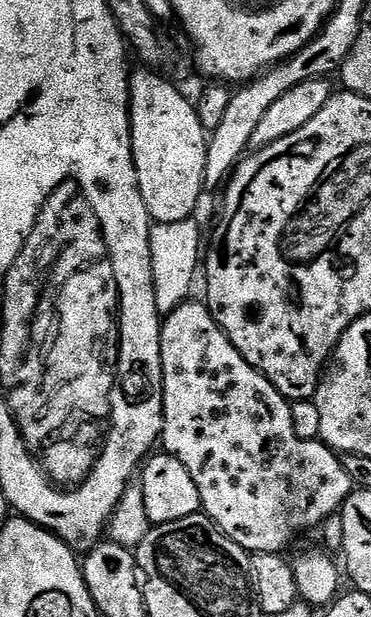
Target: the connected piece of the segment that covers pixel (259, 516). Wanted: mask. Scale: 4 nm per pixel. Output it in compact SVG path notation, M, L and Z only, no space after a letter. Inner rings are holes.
M189 300L174 308L163 319L160 327L160 359L162 360L162 372L164 373L164 432L162 435L162 446L167 454L182 460L186 472L190 472L194 484L198 484L198 496L200 497L200 508L203 513L207 514L217 528L234 544L238 544L249 554L278 554L287 551L287 546L295 540L299 534L304 534L307 530L314 531L320 528L327 517L337 513L343 507L344 501L352 495L354 485L350 476L347 475L343 468L341 459L337 451L331 450L323 442L307 442L302 440L294 432L294 424L290 421L290 402L289 399L283 398L276 391L274 384L266 380L257 372L251 364L241 356L238 348L226 336L226 332L214 320L214 316L208 311L207 305L203 301Z

